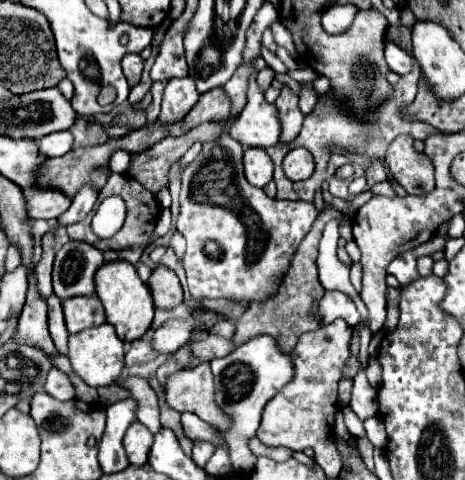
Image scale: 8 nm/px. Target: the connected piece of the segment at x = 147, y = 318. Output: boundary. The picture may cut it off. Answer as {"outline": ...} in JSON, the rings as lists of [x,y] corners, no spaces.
{"outline":[[[123,259],[103,263],[95,273],[95,293],[101,299],[107,315],[107,323],[111,323],[121,341],[139,339],[153,321],[153,299],[147,285],[139,279],[135,267]]]}

